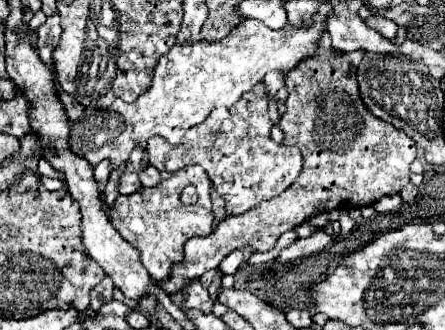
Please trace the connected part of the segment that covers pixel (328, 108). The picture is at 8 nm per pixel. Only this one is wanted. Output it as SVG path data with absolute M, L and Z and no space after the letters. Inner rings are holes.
M323 33L315 55L303 59L287 73L287 111L281 117L279 127L285 133L283 145L295 145L303 153L303 171L279 197L273 197L247 213L225 217L209 237L189 239L185 245L185 263L175 265L171 277L161 283L167 293L175 293L175 289L187 285L193 277L201 277L205 271L215 269L225 255L241 245L253 245L257 251L269 251L281 233L295 229L315 213L339 207L355 209L373 205L385 195L399 193L409 183L409 165L417 157L417 145L391 123L371 117L367 107L363 107L363 101L359 101L355 65L359 65L363 53L365 51L353 51L343 57L335 57L331 37L329 33ZM303 207L309 207L311 215L301 213Z

